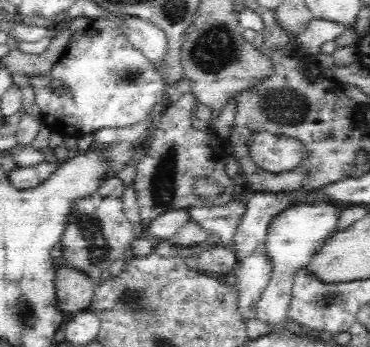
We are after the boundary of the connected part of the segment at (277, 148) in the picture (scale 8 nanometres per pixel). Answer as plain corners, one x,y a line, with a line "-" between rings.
258,131
249,135
247,153
262,170
280,174
297,167
297,163
305,159
307,150
301,142
287,135

